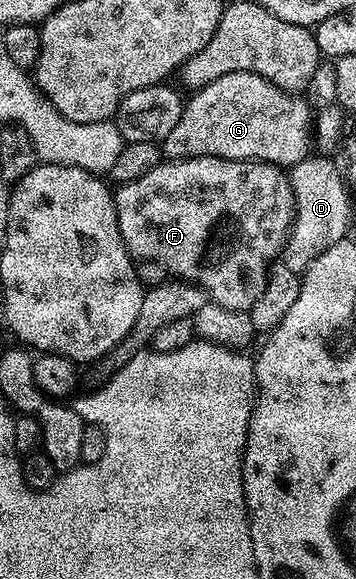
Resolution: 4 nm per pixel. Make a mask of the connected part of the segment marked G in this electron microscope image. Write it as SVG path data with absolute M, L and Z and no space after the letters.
M254 72L223 74L223 78L215 78L215 82L192 93L184 101L179 122L163 142L169 160L214 156L224 160L265 160L278 166L299 163L306 158L308 148L308 106Z

